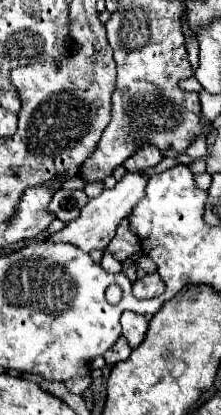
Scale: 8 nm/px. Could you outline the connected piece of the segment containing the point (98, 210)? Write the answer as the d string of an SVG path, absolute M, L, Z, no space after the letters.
M127 172L125 178L121 182L115 184L115 188L111 190L103 190L101 196L89 200L83 208L79 218L71 220L65 224L63 230L51 234L47 240L51 242L67 242L73 244L77 248L81 248L83 252L91 252L91 250L105 250L107 244L111 242L111 238L115 236L117 224L129 216L131 208L145 196L145 186L147 186L147 176L139 174L139 172Z

